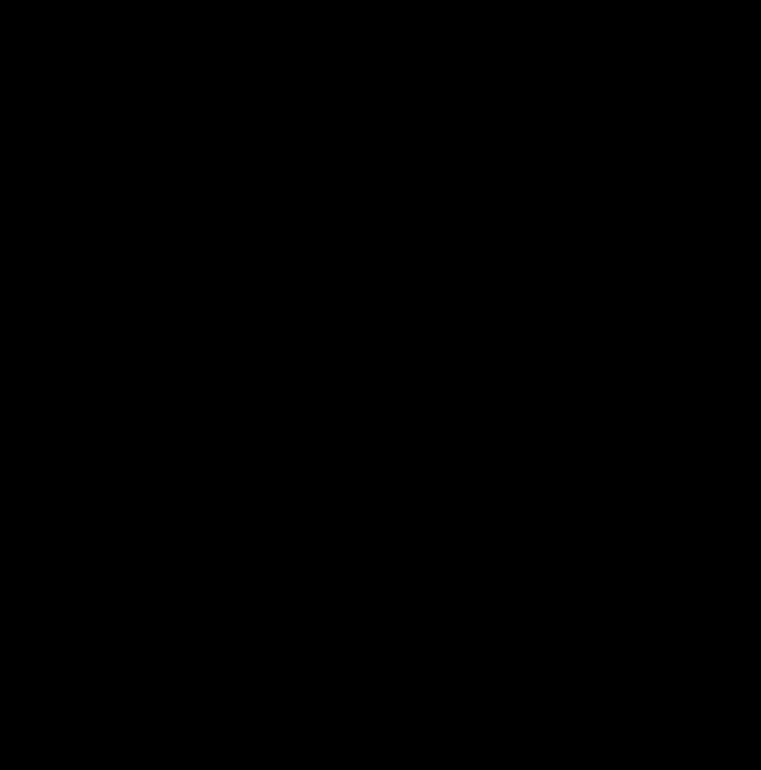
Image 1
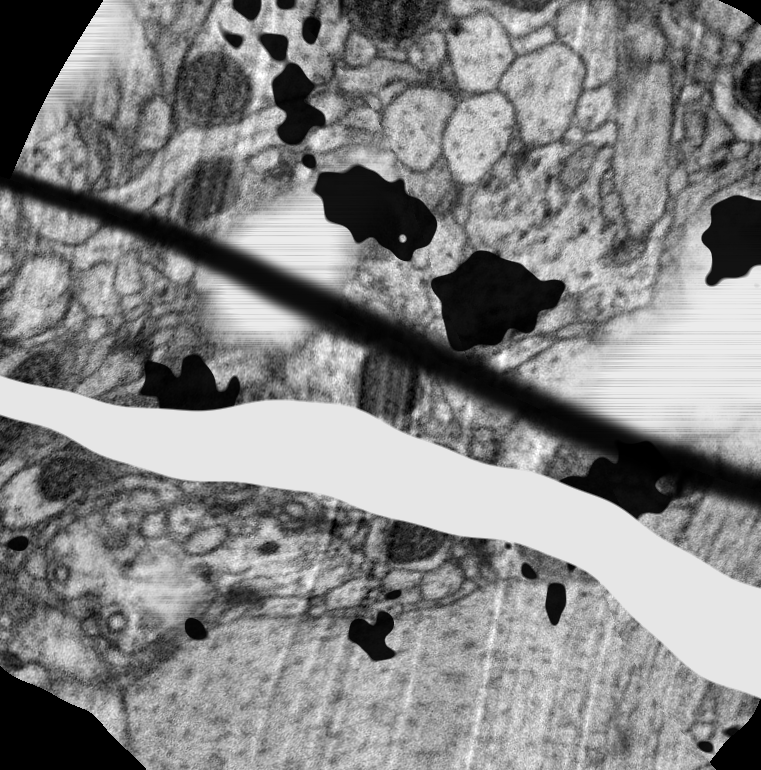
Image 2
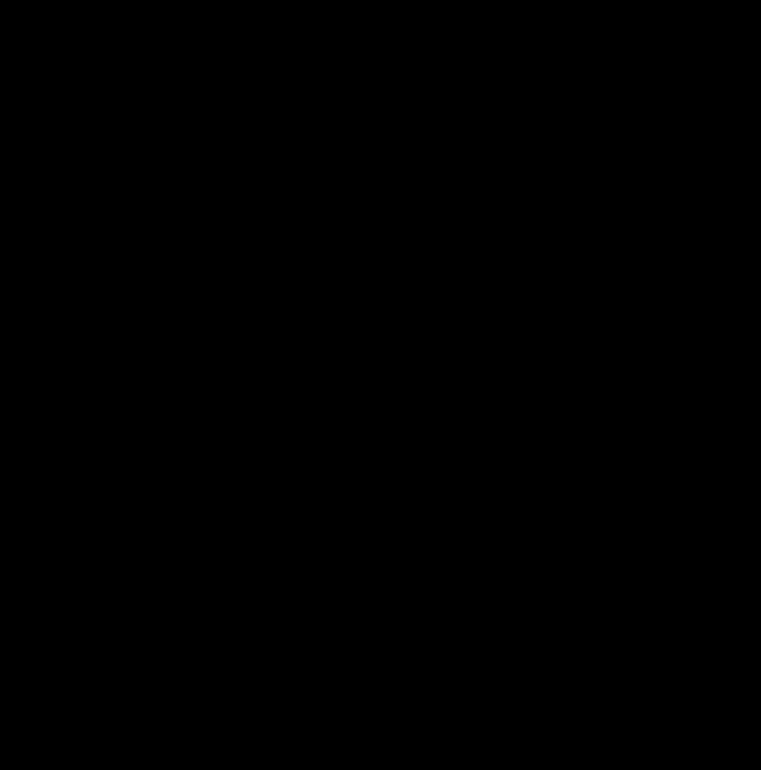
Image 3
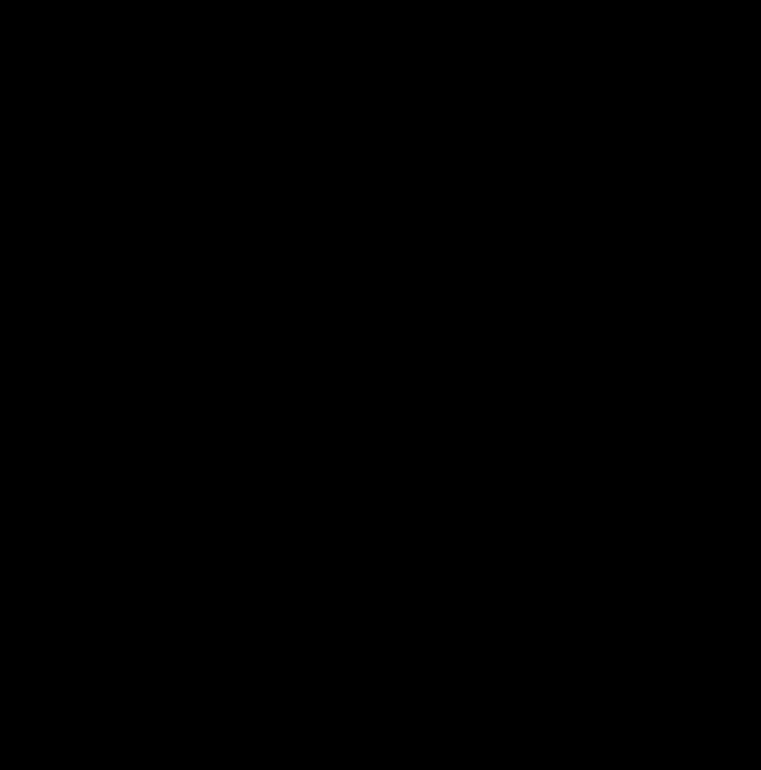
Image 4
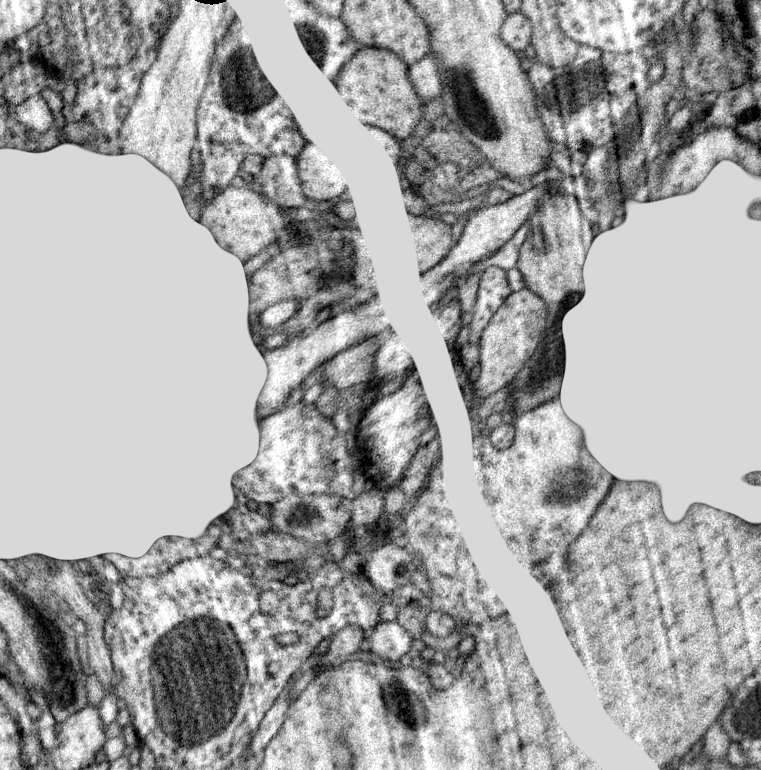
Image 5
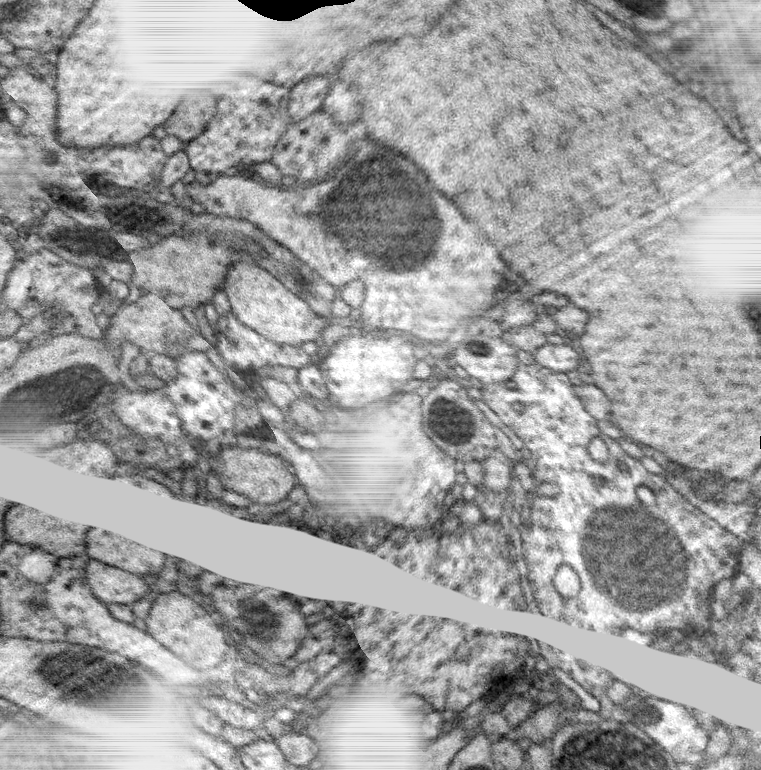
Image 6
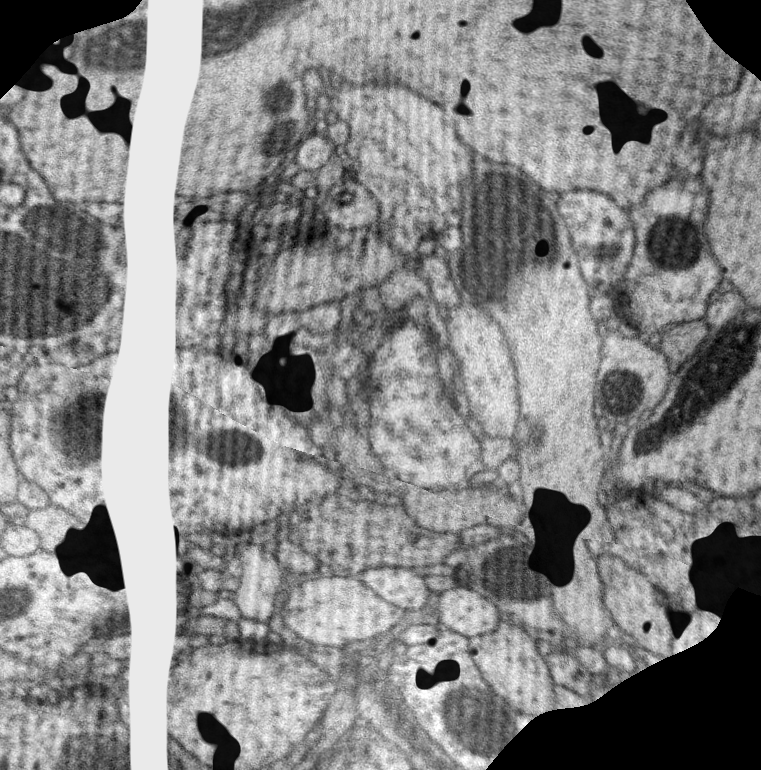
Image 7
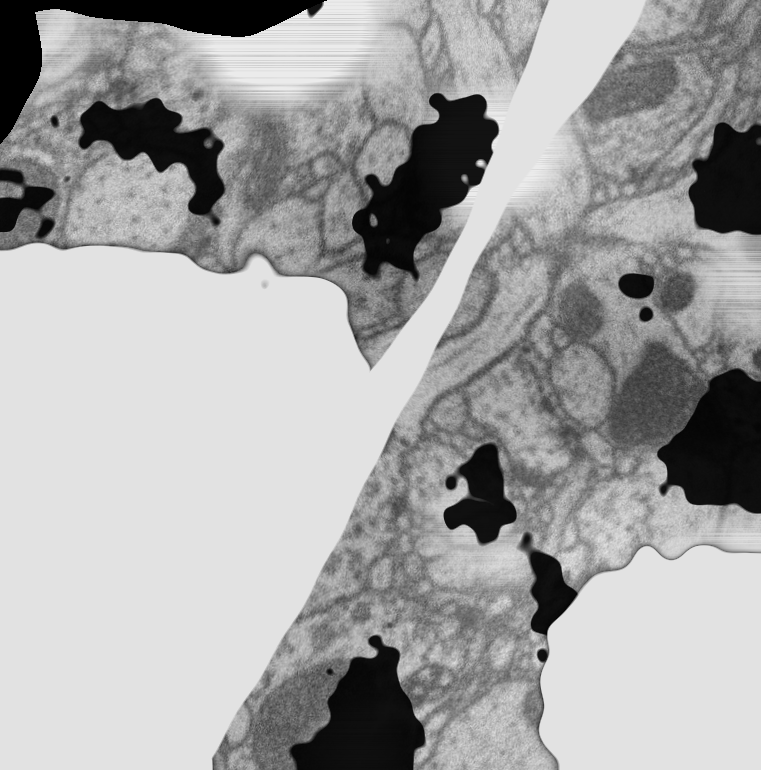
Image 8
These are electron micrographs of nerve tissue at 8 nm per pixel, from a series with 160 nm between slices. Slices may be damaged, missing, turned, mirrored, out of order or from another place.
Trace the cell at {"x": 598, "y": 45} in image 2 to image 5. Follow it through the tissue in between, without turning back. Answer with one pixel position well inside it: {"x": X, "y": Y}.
{"x": 381, "y": 19}

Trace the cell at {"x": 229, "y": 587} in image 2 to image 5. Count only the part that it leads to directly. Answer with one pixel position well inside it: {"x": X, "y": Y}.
{"x": 192, "y": 665}

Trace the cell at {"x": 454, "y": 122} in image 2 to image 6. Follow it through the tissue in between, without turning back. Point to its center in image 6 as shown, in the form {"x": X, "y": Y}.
{"x": 123, "y": 545}

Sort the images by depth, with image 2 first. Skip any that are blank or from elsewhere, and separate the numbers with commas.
2, 6, 5, 8, 7

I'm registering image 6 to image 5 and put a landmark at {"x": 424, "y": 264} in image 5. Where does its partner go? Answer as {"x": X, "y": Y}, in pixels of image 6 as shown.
{"x": 271, "y": 465}

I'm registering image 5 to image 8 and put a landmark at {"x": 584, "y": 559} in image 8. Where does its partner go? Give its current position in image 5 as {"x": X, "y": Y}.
{"x": 422, "y": 556}

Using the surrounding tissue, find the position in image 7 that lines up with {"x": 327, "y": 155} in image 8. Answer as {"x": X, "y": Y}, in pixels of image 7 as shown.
{"x": 419, "y": 643}

